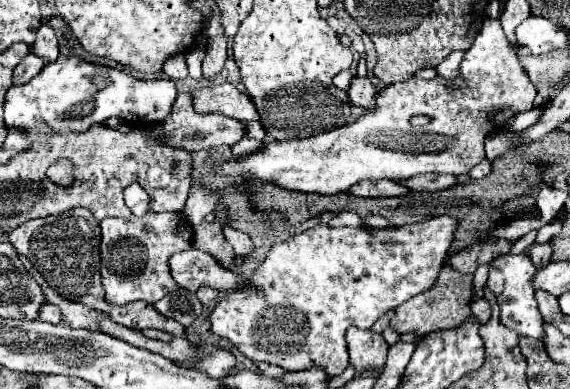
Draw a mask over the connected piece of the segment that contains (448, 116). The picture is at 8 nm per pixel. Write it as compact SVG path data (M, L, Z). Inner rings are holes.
M487 19L475 37L471 49L463 55L461 75L455 81L447 81L443 77L435 77L431 81L425 79L409 79L403 83L389 85L381 89L375 97L375 107L365 111L355 123L337 127L333 131L309 137L309 139L289 139L289 141L273 141L265 143L261 151L249 153L245 157L235 157L229 161L221 161L215 165L221 177L255 177L261 183L271 183L287 191L299 193L319 193L319 195L337 195L349 193L353 185L363 179L379 181L379 179L407 179L421 173L451 173L465 175L477 163L485 159L485 139L495 133L501 125L507 127L509 119L517 113L533 109L537 89L525 75L513 45L509 43L501 21ZM413 115L429 115L431 123L425 127L413 127L409 119Z

